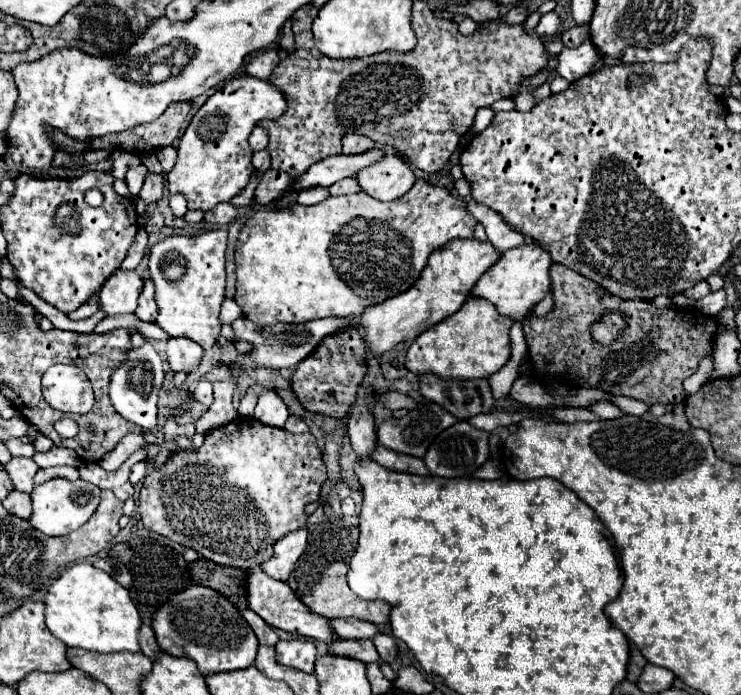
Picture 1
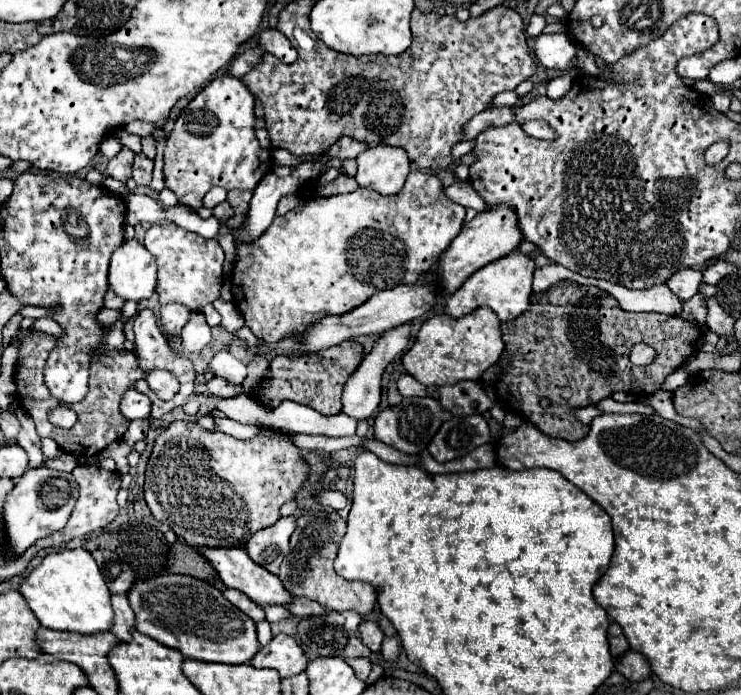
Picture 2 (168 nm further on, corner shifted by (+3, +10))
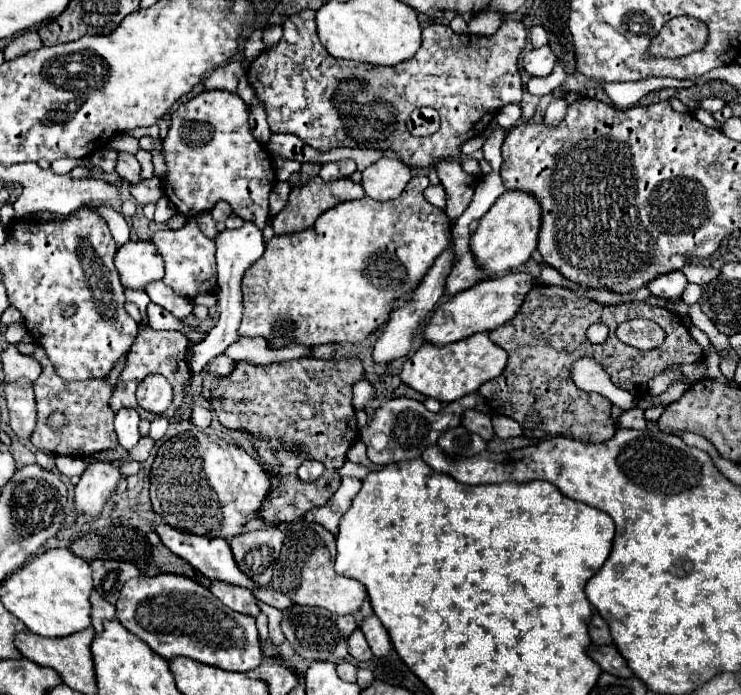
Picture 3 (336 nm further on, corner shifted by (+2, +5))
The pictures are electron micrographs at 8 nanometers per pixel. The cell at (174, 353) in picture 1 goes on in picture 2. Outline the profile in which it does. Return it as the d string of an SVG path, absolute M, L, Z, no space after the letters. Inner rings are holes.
M177 303L161 305L161 323L169 335L179 335L189 319L189 309Z

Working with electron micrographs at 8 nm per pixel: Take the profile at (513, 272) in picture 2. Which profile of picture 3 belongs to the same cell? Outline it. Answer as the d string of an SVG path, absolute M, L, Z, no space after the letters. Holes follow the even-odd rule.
M508 272L500 278L480 280L474 286L458 292L450 300L444 300L436 308L430 324L424 328L424 340L432 344L450 344L468 338L476 332L484 332L484 330L490 332L496 326L502 326L502 322L508 322L516 316L526 294L532 288L534 288L534 278L528 272Z

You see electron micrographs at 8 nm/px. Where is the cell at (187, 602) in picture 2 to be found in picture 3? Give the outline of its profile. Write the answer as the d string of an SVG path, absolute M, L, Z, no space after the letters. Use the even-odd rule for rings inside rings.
M158 574L152 578L132 578L120 590L116 608L120 624L166 660L186 656L230 672L248 672L262 662L254 618L230 610L208 588L186 576Z

